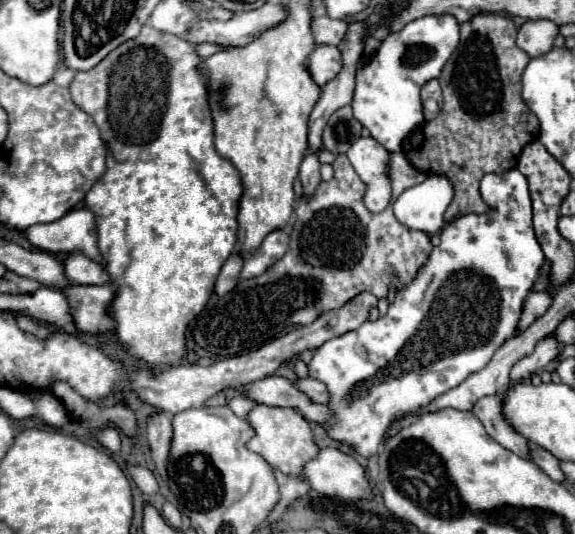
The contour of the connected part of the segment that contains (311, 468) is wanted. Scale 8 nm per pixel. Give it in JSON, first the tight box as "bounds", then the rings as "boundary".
{"bounds":[304,447,372,501],"boundary":[[[320,447],[318,455],[306,463],[306,467],[304,467],[304,477],[306,477],[306,481],[310,483],[310,487],[312,487],[314,491],[318,491],[320,495],[338,497],[338,499],[346,499],[346,501],[370,499],[370,497],[372,497],[370,483],[368,483],[368,479],[366,479],[364,469],[360,467],[360,463],[358,463],[352,455],[346,455],[346,453],[338,451],[336,447]]]}

